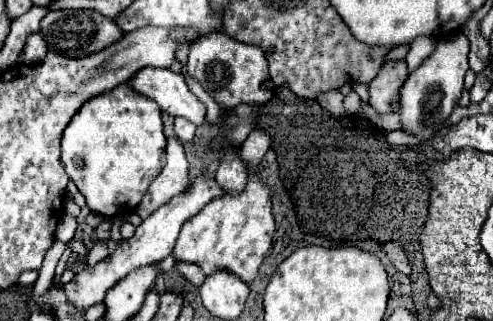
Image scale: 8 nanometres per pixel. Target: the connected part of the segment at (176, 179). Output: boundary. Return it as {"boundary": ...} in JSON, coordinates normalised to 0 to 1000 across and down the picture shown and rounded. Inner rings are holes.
{"boundary":[[[345,430],[337,455],[337,511],[304,573],[284,642],[276,648],[280,673],[300,679],[312,654],[333,642],[341,617],[365,604],[381,579],[385,579],[385,555],[381,555],[381,498],[373,486],[373,455],[361,430]]]}

